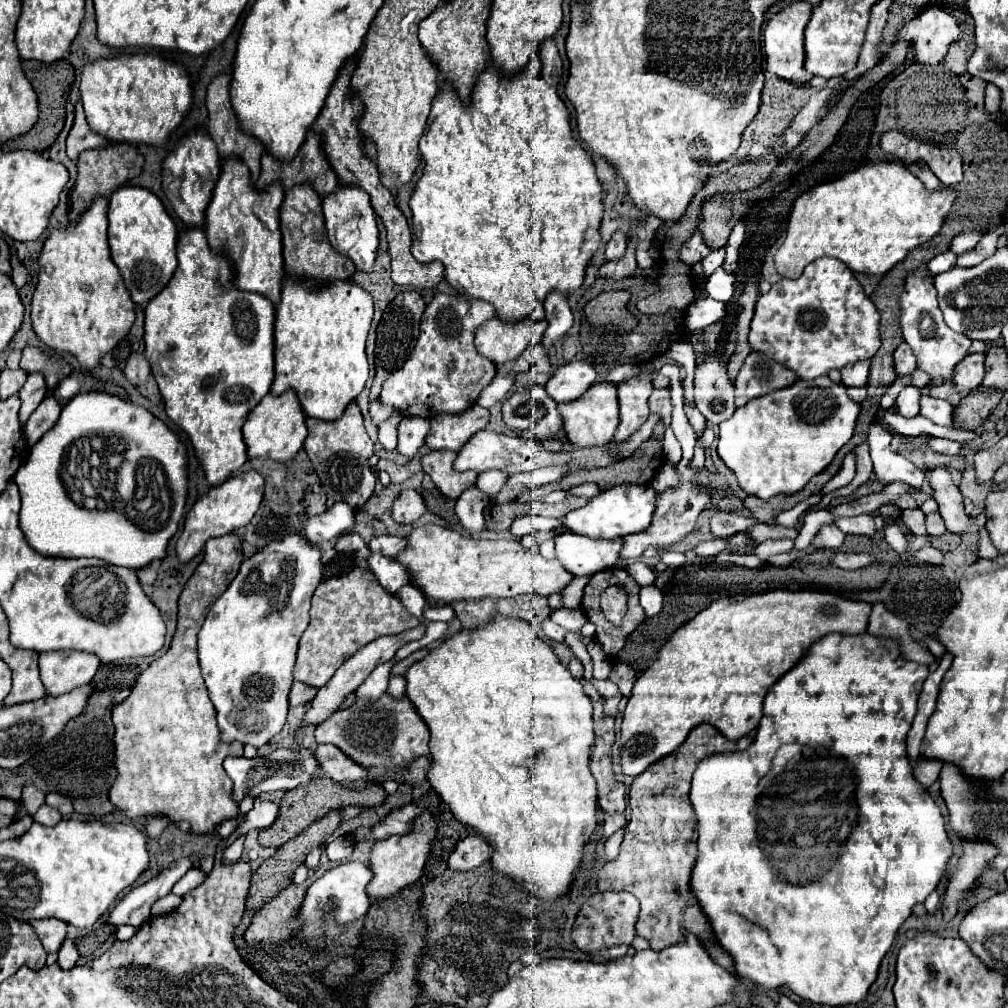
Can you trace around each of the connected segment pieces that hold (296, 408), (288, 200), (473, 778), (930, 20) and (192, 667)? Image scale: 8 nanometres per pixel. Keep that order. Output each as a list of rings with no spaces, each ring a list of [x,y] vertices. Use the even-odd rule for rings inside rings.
[[[285,390],[283,394],[267,394],[249,414],[243,436],[247,444],[249,458],[273,458],[273,460],[289,460],[297,450],[301,450],[305,438],[307,438],[307,426],[305,426],[305,412],[297,400],[295,390]]]
[[[309,184],[293,186],[285,192],[285,200],[279,208],[279,226],[283,234],[283,260],[289,276],[313,276],[317,280],[349,280],[355,272],[355,264],[339,254],[327,240],[321,196]]]
[[[495,612],[485,626],[473,628],[473,630],[459,630],[457,634],[449,636],[443,640],[441,646],[433,648],[425,658],[415,662],[407,674],[407,698],[413,702],[415,710],[423,718],[423,722],[431,730],[431,766],[427,780],[429,784],[441,794],[443,802],[451,808],[451,812],[457,816],[459,822],[465,826],[473,828],[477,834],[489,838],[493,842],[493,858],[491,864],[497,866],[497,872],[503,872],[515,880],[521,880],[531,892],[535,892],[541,900],[555,900],[563,894],[567,894],[573,872],[579,866],[583,858],[585,844],[589,836],[595,832],[597,820],[597,784],[593,774],[589,772],[589,754],[591,746],[595,742],[593,734],[593,704],[589,696],[585,694],[583,686],[579,680],[575,680],[569,670],[561,664],[559,656],[553,652],[549,644],[539,640],[535,628],[523,620],[523,618],[513,618],[513,616],[503,616]]]
[[[927,8],[915,20],[899,30],[901,40],[915,48],[915,60],[919,64],[939,64],[949,46],[961,40],[957,20],[941,8]]]
[[[235,534],[207,542],[201,564],[179,596],[177,632],[169,650],[149,664],[137,678],[129,698],[113,708],[119,776],[109,800],[131,820],[165,814],[171,822],[187,820],[195,832],[207,832],[217,822],[237,816],[239,804],[231,800],[231,778],[223,770],[223,760],[227,756],[243,756],[243,744],[221,740],[215,708],[199,672],[197,634],[205,612],[237,576],[241,562],[241,540]]]

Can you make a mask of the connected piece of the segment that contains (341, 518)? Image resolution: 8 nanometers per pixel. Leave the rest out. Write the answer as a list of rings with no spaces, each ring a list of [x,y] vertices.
[[[337,502],[331,508],[327,508],[323,514],[311,516],[303,522],[303,534],[313,542],[325,542],[325,540],[335,540],[345,532],[353,532],[355,524],[355,512],[349,504]]]

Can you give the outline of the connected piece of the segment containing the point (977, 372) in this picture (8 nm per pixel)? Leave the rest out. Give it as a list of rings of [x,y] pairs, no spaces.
[[[985,354],[965,356],[953,372],[953,384],[957,392],[971,392],[981,386],[985,374]]]

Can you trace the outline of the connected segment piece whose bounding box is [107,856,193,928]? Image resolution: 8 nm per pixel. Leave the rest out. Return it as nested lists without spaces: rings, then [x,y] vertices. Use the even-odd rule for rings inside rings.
[[[181,856],[177,860],[177,866],[171,866],[167,870],[163,870],[157,878],[153,878],[151,882],[133,888],[117,906],[115,910],[109,914],[107,924],[109,926],[135,926],[139,928],[143,922],[147,922],[151,918],[151,906],[155,900],[159,900],[161,896],[169,894],[173,884],[177,882],[177,878],[181,878],[189,868],[193,866],[193,860],[187,856]]]

